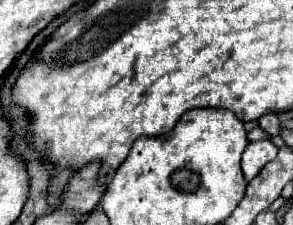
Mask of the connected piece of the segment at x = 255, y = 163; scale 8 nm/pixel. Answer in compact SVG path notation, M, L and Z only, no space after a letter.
M257 140L257 142L251 142L245 152L243 152L243 158L241 158L241 168L243 168L243 174L245 174L245 180L253 180L259 170L271 162L273 158L277 156L277 146L269 140Z

